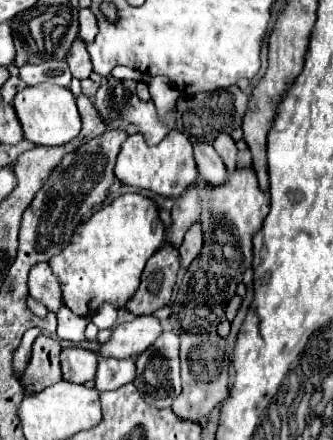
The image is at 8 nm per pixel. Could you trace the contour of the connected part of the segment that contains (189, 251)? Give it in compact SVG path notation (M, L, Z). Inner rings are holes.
M195 222L195 224L187 230L187 234L185 234L185 238L183 238L183 244L179 246L181 266L187 268L187 266L199 256L201 248L203 248L203 230L201 230L201 224Z

